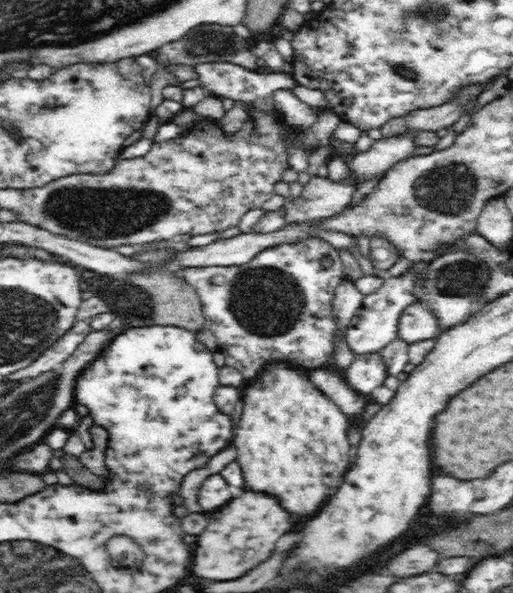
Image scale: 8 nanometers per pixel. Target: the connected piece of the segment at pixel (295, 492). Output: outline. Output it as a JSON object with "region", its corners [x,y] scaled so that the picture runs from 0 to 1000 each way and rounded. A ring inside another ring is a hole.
{"region":[[[567,616],[561,624],[526,624],[520,617],[511,637],[491,641],[476,658],[476,698],[456,739],[464,779],[487,826],[538,836],[546,853],[565,863],[565,880],[600,880],[628,863],[628,847],[643,847],[682,796],[682,745],[674,745],[682,705],[620,658],[604,664],[604,651],[614,653],[596,636],[600,624]],[[495,644],[511,644],[511,651],[495,651]]]}

